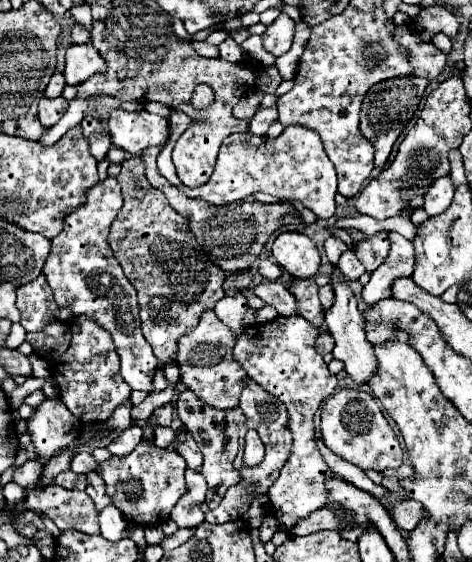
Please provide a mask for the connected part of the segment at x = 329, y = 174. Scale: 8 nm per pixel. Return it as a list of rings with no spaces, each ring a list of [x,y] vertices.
[[[171,111],[169,115],[169,127],[171,137],[167,145],[161,149],[157,157],[157,169],[159,173],[171,183],[177,185],[187,197],[197,197],[203,201],[209,201],[213,205],[227,205],[235,201],[243,201],[245,197],[251,197],[253,193],[267,193],[273,197],[279,197],[281,201],[301,201],[305,207],[309,207],[317,217],[329,219],[335,213],[335,195],[337,195],[337,177],[335,167],[329,161],[321,139],[313,129],[305,129],[303,125],[289,125],[283,129],[279,137],[259,137],[251,131],[245,133],[233,133],[225,137],[221,145],[221,153],[217,157],[215,171],[211,179],[205,185],[199,187],[187,187],[177,177],[175,165],[171,161],[171,151],[179,135],[187,129],[189,117],[181,111]]]

